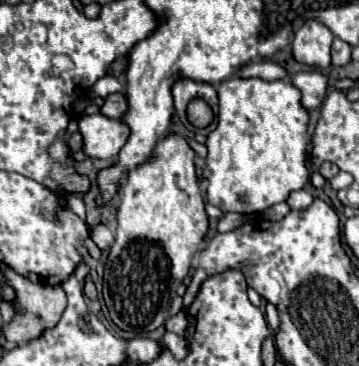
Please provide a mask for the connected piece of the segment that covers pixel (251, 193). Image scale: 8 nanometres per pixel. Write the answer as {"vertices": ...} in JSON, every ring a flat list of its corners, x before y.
{"vertices":[[231,77,217,89,219,123,207,137,207,161,203,177,207,179,207,199,223,213,261,213,263,209,281,203,295,189,303,189,309,181,307,159,307,125,309,113,301,105,301,93,287,81,263,81,259,77]]}

